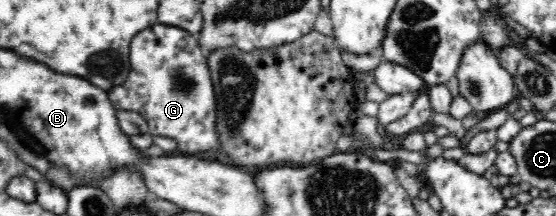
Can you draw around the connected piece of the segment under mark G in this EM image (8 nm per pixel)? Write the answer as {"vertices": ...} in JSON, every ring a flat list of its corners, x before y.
{"vertices":[[160,22,150,25,134,35,130,40,130,74,122,86,114,86,107,93,113,107,140,113,148,123,148,133,152,136,168,136,178,142,178,148,184,152,208,152,216,150,218,133,216,133,216,95,214,83,208,68,208,57,202,52,198,39,192,33,178,26]]}

